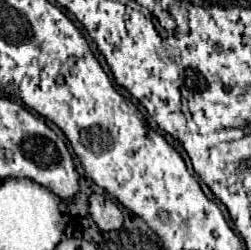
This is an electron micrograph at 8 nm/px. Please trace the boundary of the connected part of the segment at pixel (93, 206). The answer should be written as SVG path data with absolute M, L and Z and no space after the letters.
M93 194L89 198L89 210L99 230L109 232L109 230L119 230L123 226L123 212L113 200L109 200L103 194Z

